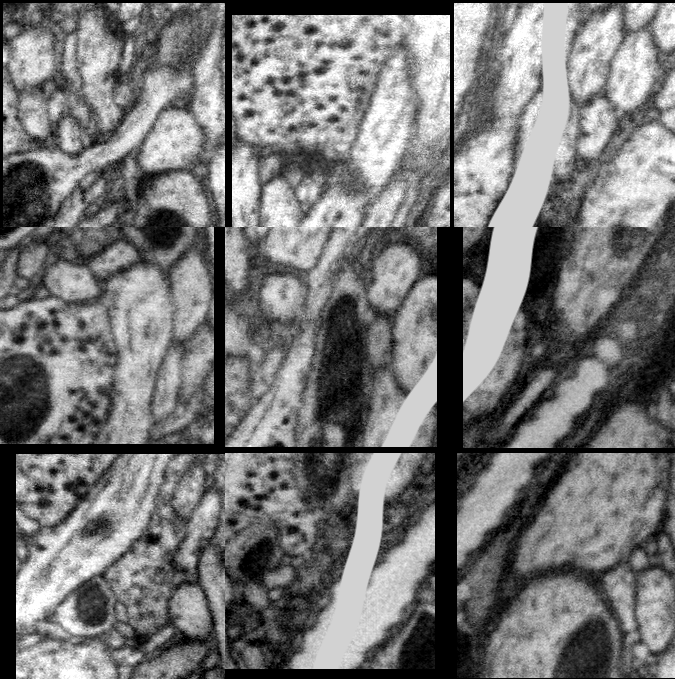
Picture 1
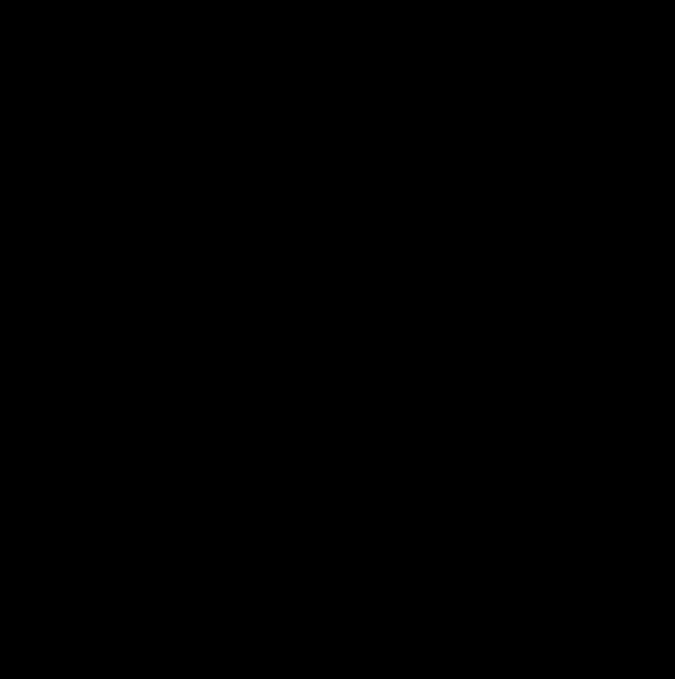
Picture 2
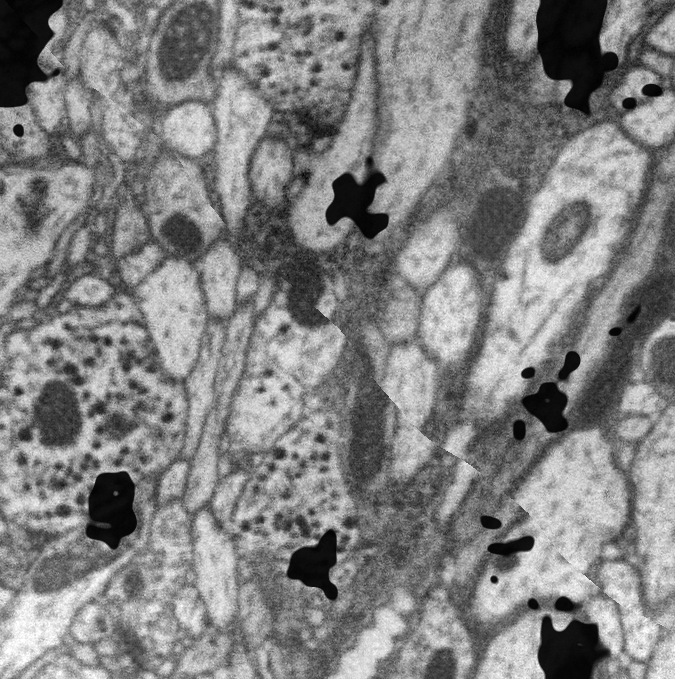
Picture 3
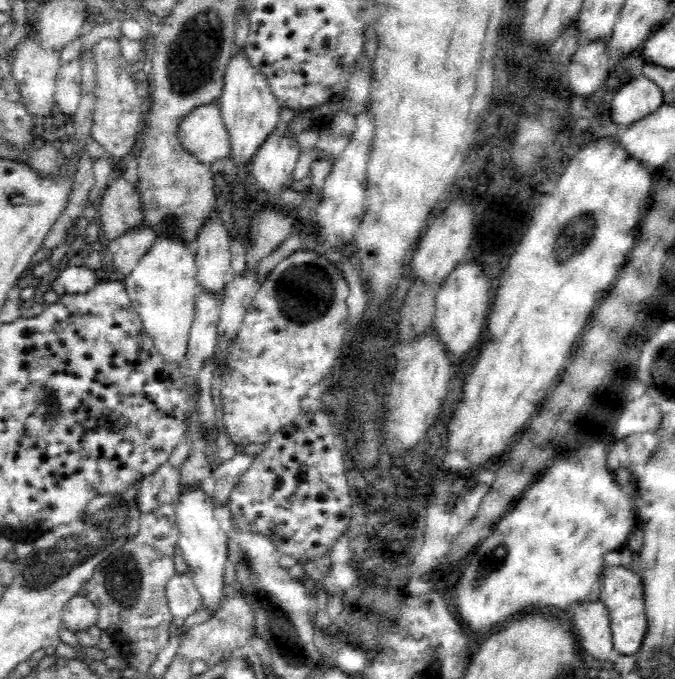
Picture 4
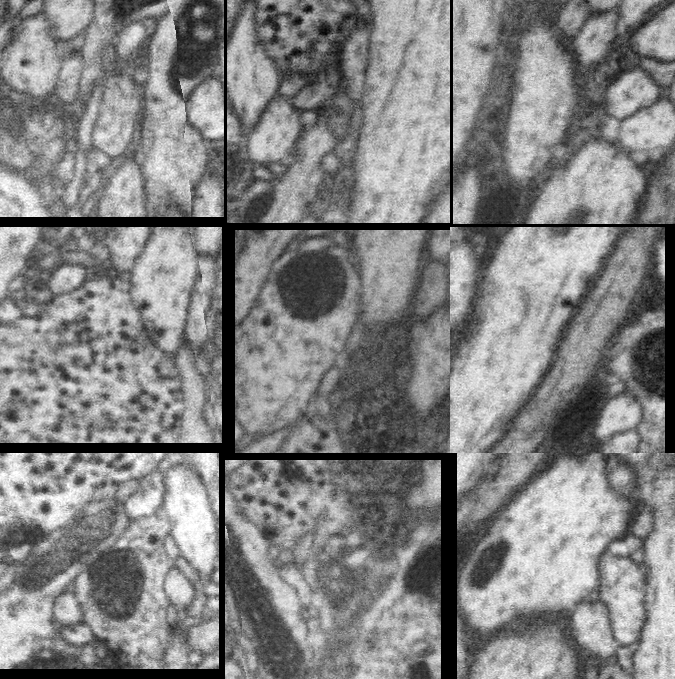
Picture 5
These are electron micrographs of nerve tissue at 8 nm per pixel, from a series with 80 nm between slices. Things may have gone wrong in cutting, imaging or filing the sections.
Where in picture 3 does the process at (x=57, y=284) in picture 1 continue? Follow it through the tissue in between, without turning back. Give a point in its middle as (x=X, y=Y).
(x=87, y=290)

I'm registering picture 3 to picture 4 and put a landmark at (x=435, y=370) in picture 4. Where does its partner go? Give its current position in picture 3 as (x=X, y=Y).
(x=427, y=363)

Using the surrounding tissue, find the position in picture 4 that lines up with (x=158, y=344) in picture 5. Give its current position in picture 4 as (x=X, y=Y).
(x=160, y=343)

